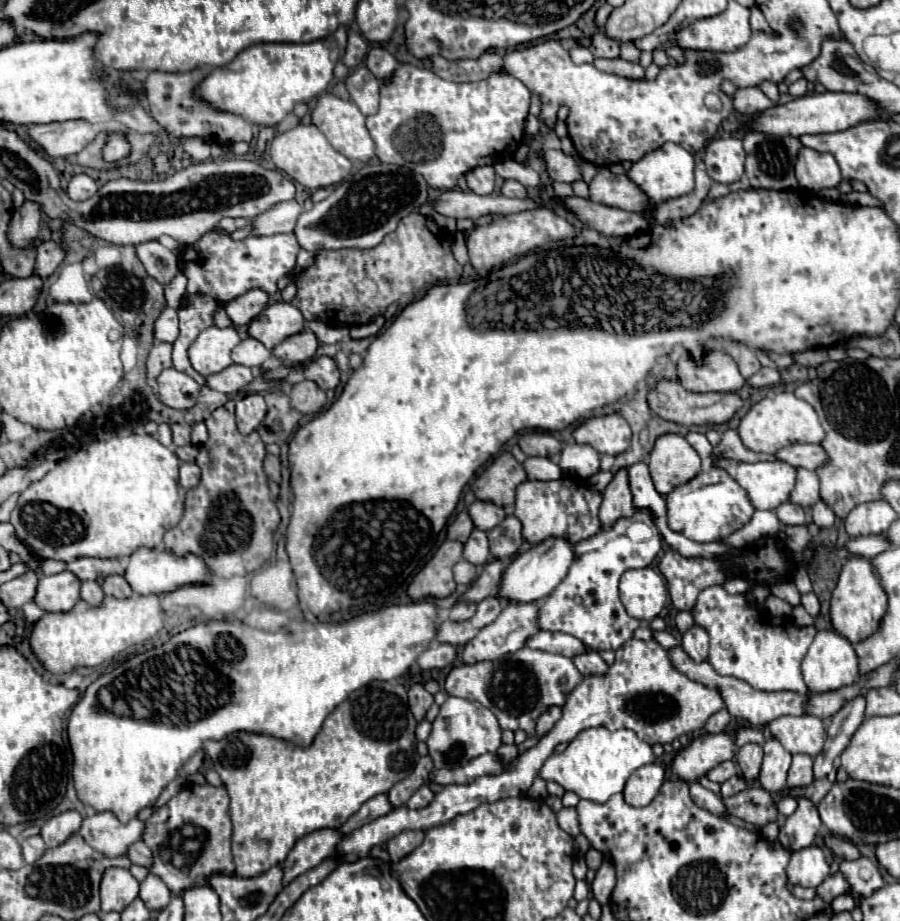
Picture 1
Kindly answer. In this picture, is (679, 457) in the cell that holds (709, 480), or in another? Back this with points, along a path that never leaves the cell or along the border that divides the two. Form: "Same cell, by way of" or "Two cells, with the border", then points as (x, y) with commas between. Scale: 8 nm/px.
Two cells, with the border (665, 497), (675, 487), (683, 485), (683, 483), (687, 483), (687, 481), (696, 477), (704, 468)

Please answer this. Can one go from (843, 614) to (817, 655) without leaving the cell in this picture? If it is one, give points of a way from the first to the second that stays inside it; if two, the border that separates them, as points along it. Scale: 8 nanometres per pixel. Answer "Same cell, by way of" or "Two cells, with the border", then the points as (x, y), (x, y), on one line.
Two cells, with the border (834, 630), (837, 631), (839, 635), (843, 635), (843, 637), (846, 637), (854, 646)

